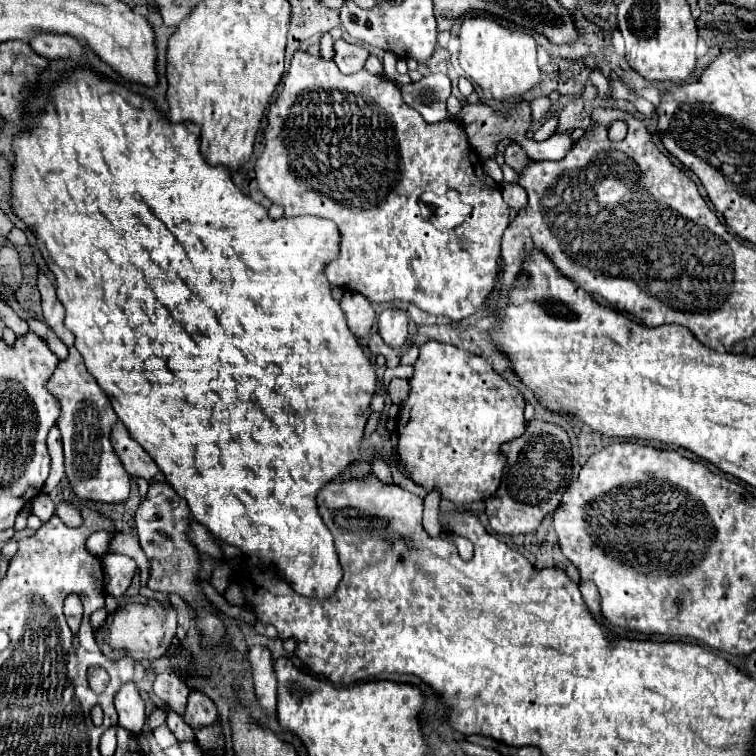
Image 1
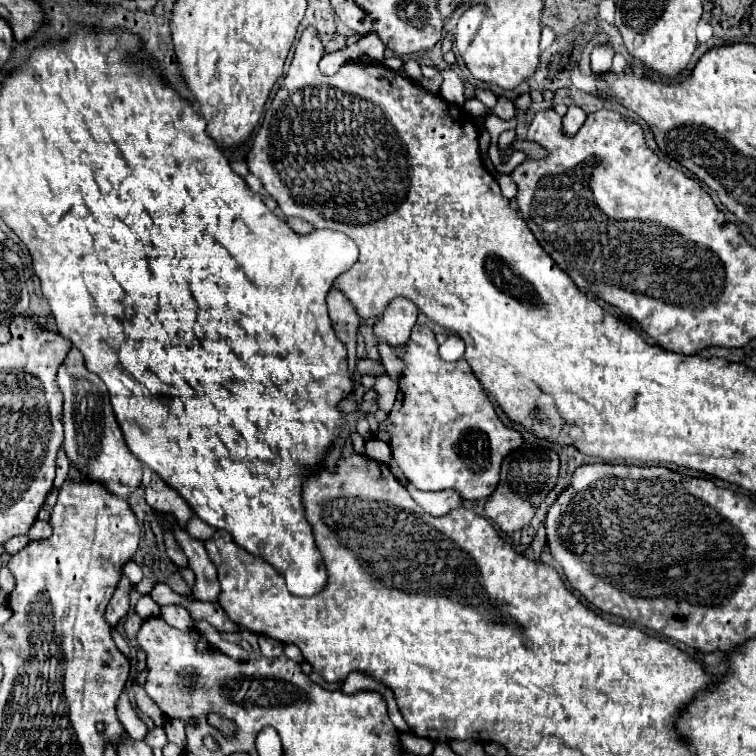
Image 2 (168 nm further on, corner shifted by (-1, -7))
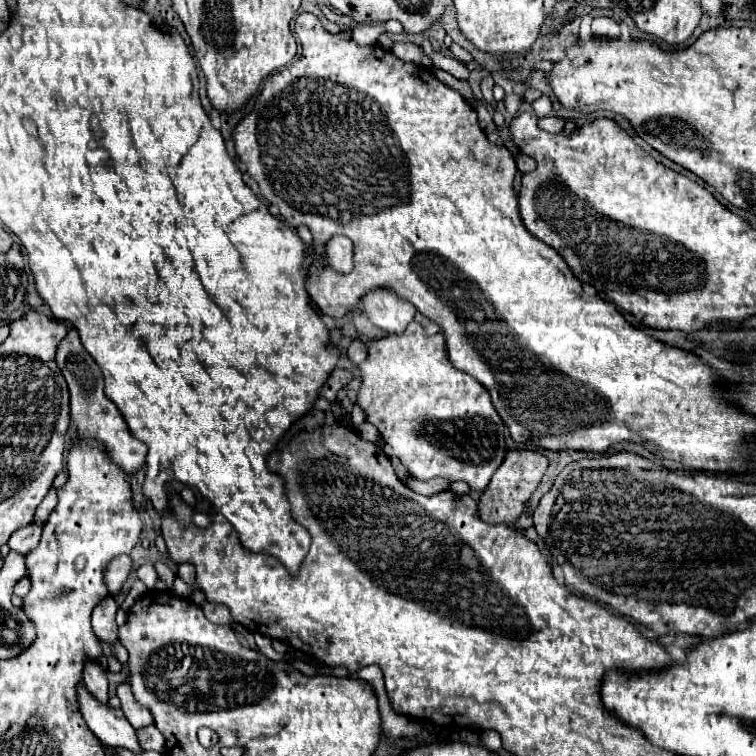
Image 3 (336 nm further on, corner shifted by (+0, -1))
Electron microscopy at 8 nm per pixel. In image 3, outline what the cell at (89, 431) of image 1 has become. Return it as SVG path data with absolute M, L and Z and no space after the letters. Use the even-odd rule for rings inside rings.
M71 328L67 332L67 336L61 340L59 348L57 348L57 364L69 384L69 392L71 392L71 418L77 426L77 434L83 440L99 440L105 450L111 454L113 462L117 462L127 474L143 468L145 464L145 456L147 456L147 446L133 438L123 414L119 412L119 408L105 396L103 392L103 376L99 366L93 362L91 354L83 348L81 340L79 340L79 332L75 328Z

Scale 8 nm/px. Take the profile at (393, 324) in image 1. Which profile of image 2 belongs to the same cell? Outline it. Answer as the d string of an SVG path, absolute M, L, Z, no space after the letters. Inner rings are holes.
M406 298L392 300L382 318L374 324L374 334L392 348L402 348L408 342L412 326L416 324L416 316L418 308L414 302Z

